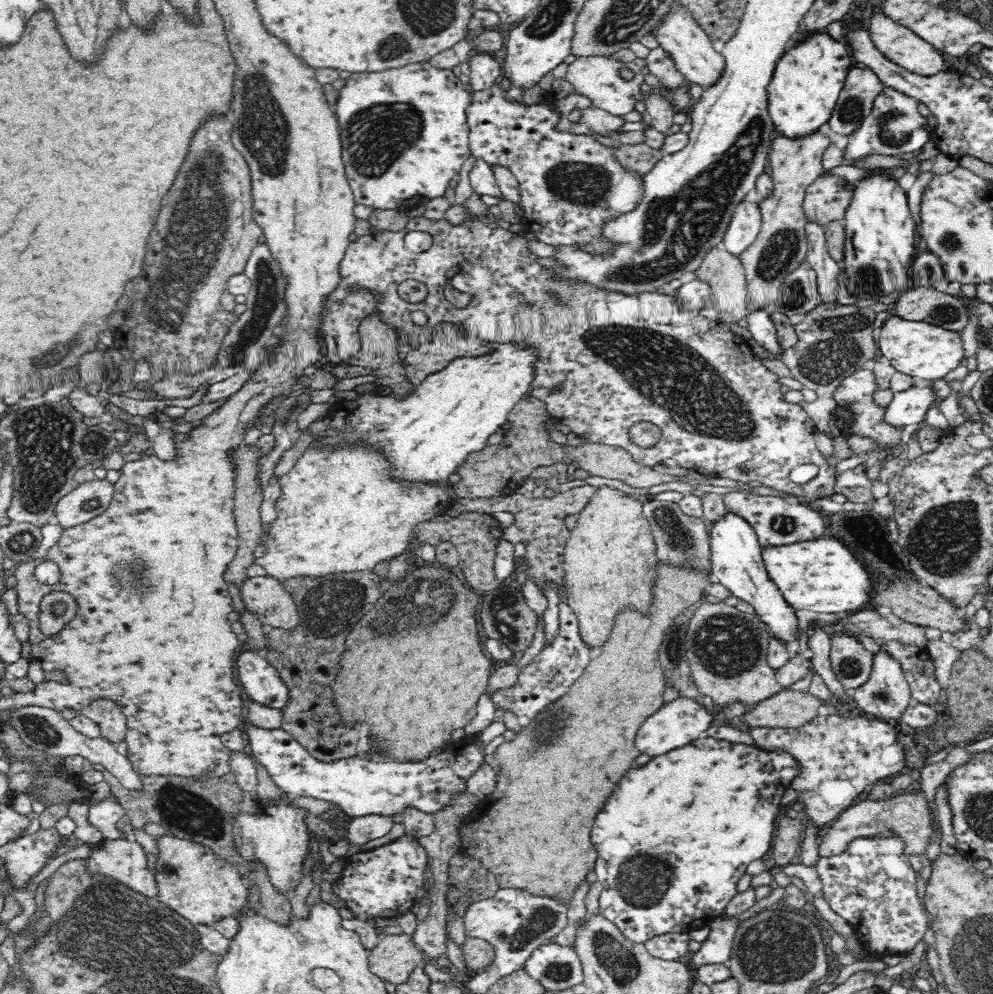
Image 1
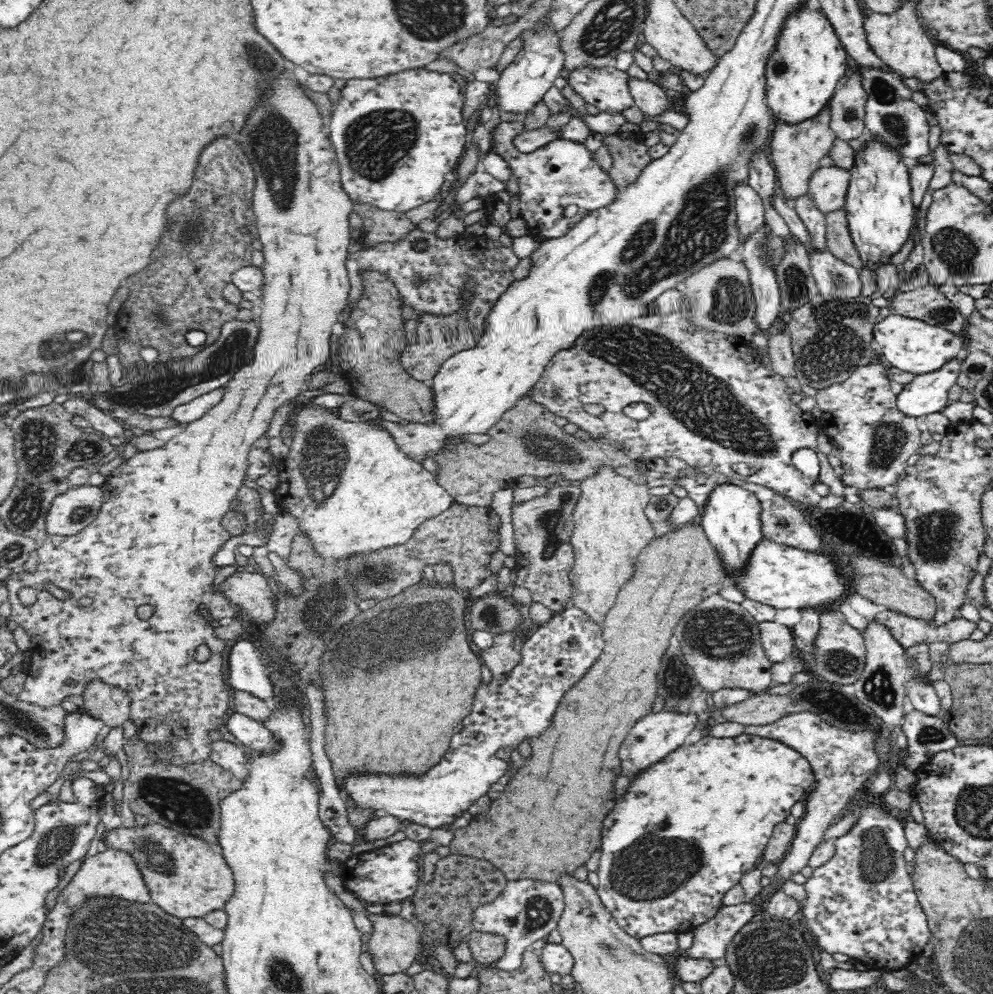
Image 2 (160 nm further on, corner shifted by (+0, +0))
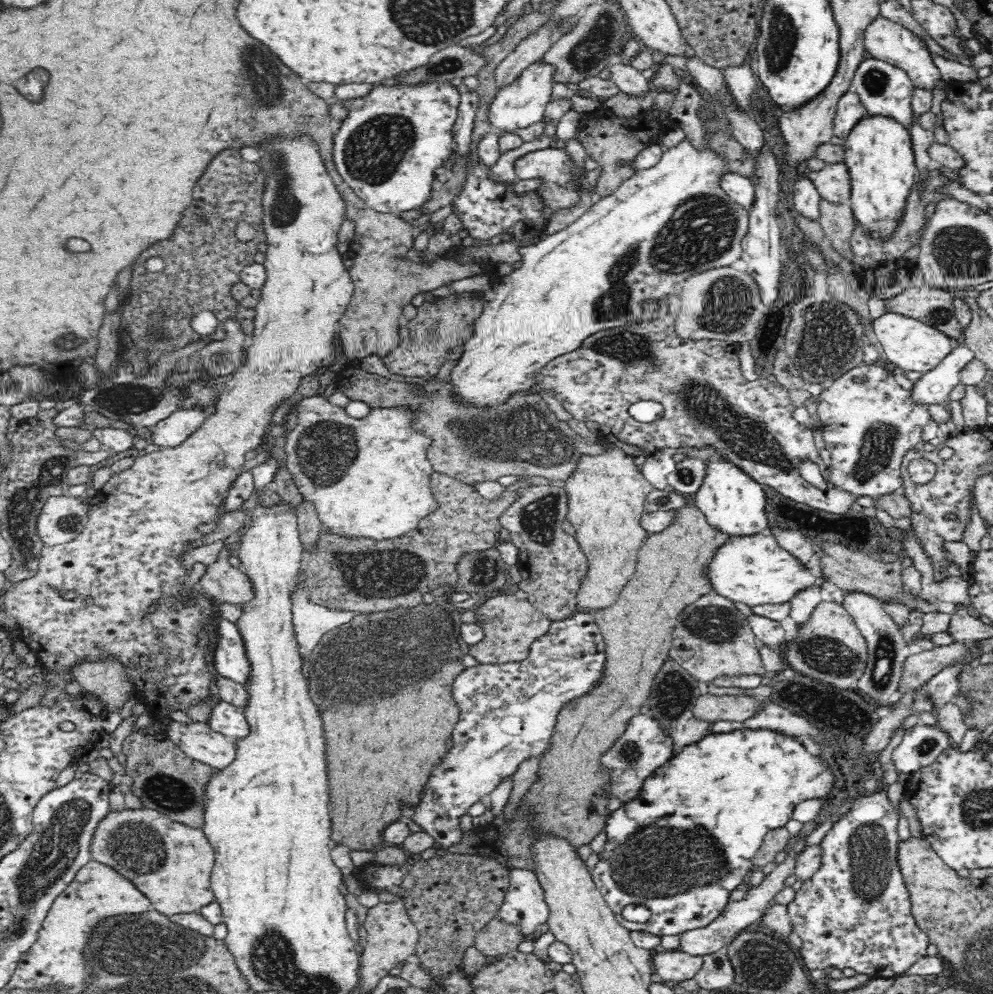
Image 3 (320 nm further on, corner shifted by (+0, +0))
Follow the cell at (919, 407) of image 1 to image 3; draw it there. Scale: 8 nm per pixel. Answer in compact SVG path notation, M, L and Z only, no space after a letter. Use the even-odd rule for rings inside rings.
M958 343L932 370L921 373L909 391L910 400L922 406L946 405L952 389L961 384L962 369L974 358L973 350Z

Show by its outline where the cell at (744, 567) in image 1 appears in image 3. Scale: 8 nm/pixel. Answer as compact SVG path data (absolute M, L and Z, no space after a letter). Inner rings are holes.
M722 458L708 463L706 480L696 492L693 504L700 509L713 530L727 534L729 538L756 536L758 533L766 533L769 528L763 485L754 482L742 470L724 462Z

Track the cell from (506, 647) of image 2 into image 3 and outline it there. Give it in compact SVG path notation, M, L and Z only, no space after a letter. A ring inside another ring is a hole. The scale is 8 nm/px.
M492 594L479 608L480 626L484 629L484 640L474 646L468 645L468 655L472 655L480 665L504 665L521 662L528 658L532 642L540 635L548 632L551 620L540 613L531 602L519 600L513 594Z

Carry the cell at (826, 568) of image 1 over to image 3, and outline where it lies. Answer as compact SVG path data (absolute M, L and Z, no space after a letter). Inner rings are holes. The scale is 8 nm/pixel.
M758 533L748 538L729 538L714 554L706 573L712 581L714 592L750 607L786 604L795 598L796 594L818 585L810 568L796 555L781 547L769 533Z

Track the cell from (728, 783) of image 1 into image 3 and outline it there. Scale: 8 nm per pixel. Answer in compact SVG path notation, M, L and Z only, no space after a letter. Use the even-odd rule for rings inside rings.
M738 730L737 732L730 732L730 734L715 734L709 732L705 738L700 742L693 742L690 746L684 746L672 758L668 759L662 766L656 767L648 778L644 779L640 792L636 798L632 798L630 802L623 802L618 810L614 810L607 818L605 826L605 833L607 841L604 850L599 853L599 861L590 872L598 887L598 890L603 894L607 905L617 918L617 921L630 932L644 932L654 934L662 937L668 935L679 935L694 930L695 928L702 928L708 926L720 913L724 907L729 903L730 893L736 889L741 888L746 876L752 871L752 866L757 863L758 852L760 846L763 844L766 832L769 830L784 827L791 819L796 804L804 802L804 800L818 799L829 794L834 786L834 780L837 777L837 772L829 761L823 760L821 756L810 754L804 746L792 737L784 737L782 734L772 733L770 730ZM630 904L641 904L650 909L650 918L643 922L628 921L622 912L626 906Z

